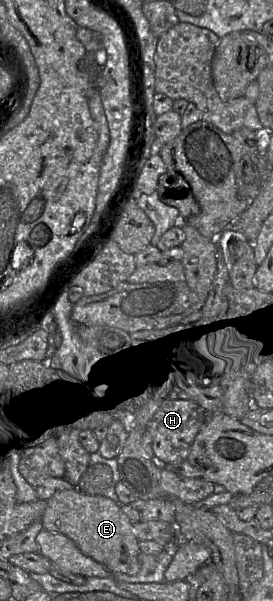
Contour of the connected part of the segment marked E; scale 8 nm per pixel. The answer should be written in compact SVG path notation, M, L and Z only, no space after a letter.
M77 488L56 491L47 500L42 516L44 530L64 534L80 551L103 565L112 574L136 575L141 568L139 540L133 533L133 523L111 499L87 495Z

